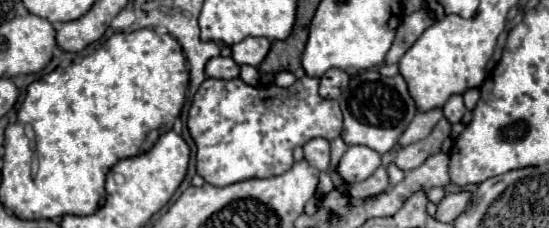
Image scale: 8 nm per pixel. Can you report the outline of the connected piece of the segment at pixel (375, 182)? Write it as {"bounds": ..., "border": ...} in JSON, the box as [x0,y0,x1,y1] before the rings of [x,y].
{"bounds":[348,167,390,197],"border":[[[378,167],[374,171],[372,177],[368,177],[366,181],[360,181],[360,183],[350,183],[348,185],[348,193],[352,197],[372,197],[372,195],[378,195],[382,193],[386,187],[388,187],[390,179],[388,179],[388,173],[384,167]]]}

